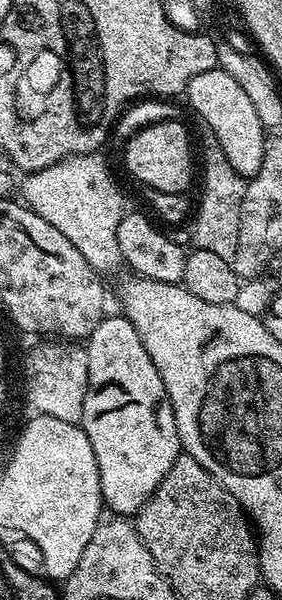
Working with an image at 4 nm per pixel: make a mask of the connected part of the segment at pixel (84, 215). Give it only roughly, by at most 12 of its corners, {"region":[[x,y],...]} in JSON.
{"region":[[103,153],[33,170],[23,201],[97,272],[126,207]]}

